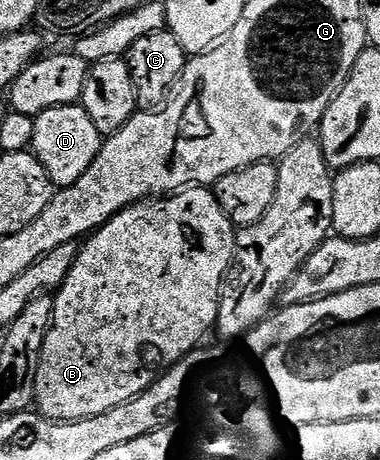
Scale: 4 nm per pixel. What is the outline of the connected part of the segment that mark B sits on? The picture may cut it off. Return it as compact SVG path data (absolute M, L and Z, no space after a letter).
M190 186L180 192L174 192L168 196L150 198L148 200L141 201L139 204L131 204L128 208L122 210L122 212L115 214L112 218L110 218L103 227L97 229L96 232L92 233L92 235L90 235L88 239L80 245L77 257L71 266L71 270L67 274L67 278L63 281L60 288L56 289L55 299L53 302L53 324L49 327L47 342L43 342L41 361L39 362L39 374L35 378L36 411L40 412L41 415L46 416L49 420L82 420L83 418L91 418L95 414L107 414L107 410L111 410L115 406L123 406L123 402L127 402L131 398L135 398L139 394L143 394L143 390L150 388L154 382L160 378L161 374L171 367L172 364L177 364L185 357L186 354L188 354L188 352L191 352L194 348L198 347L198 345L204 341L201 339L203 339L209 331L211 333L214 331L217 322L217 311L221 305L221 288L226 282L227 273L230 269L232 269L236 251L237 232L235 231L235 226L227 218L227 214L223 210L223 206L219 206L215 193L205 186Z

